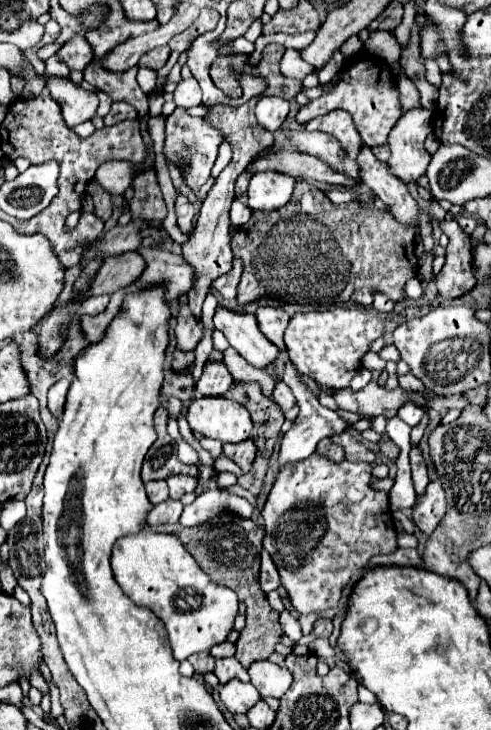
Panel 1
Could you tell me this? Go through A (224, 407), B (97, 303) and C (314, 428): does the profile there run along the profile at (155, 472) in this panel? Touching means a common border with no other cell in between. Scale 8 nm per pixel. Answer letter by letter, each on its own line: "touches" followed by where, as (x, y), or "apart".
A: apart
B: apart
C: apart

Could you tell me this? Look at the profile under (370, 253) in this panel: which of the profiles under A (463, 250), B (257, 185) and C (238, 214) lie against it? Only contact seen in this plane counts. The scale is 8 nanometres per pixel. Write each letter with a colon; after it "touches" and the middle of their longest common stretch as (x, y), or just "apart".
A: apart
B: touches (282, 206)
C: touches (247, 221)

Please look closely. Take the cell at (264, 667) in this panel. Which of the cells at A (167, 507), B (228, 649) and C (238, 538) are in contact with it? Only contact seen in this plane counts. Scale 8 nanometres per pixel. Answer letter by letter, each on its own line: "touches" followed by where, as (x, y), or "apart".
A: apart
B: apart
C: touches (255, 661)

